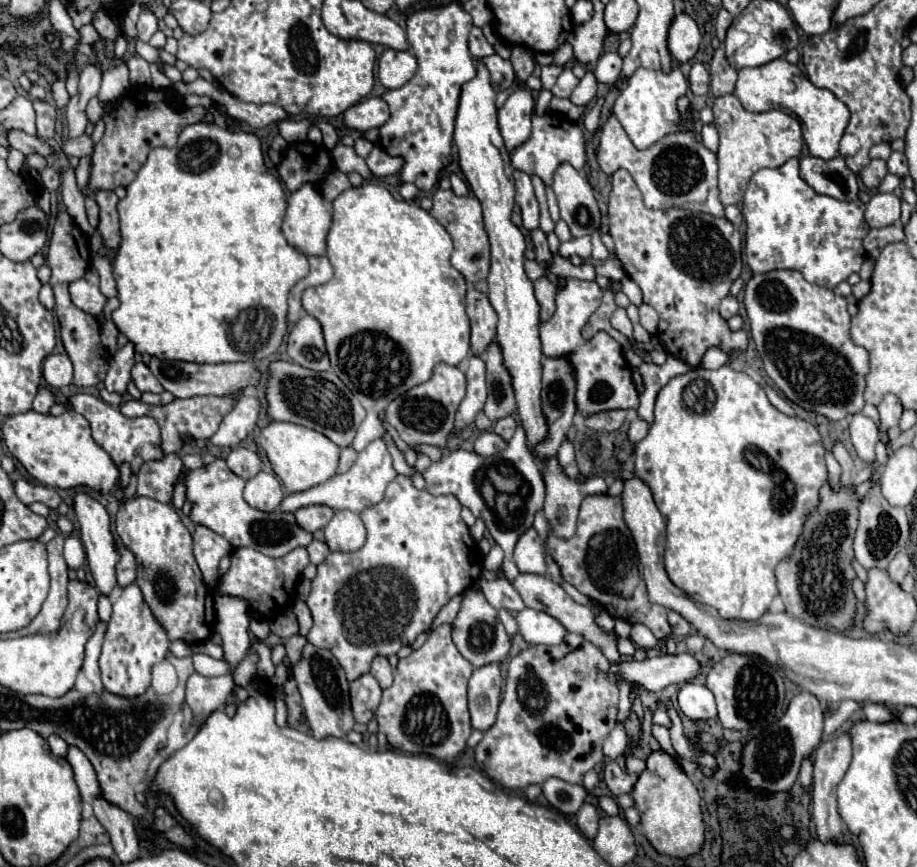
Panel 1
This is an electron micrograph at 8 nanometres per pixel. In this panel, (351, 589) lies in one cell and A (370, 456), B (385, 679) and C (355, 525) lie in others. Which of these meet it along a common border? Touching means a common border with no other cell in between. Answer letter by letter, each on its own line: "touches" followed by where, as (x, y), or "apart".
A: touches (383, 496)
B: touches (374, 659)
C: touches (364, 541)

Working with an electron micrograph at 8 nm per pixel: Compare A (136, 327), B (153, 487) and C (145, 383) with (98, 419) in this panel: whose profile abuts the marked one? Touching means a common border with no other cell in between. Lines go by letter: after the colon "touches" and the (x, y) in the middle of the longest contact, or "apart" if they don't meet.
A: apart
B: touches (147, 462)
C: apart

